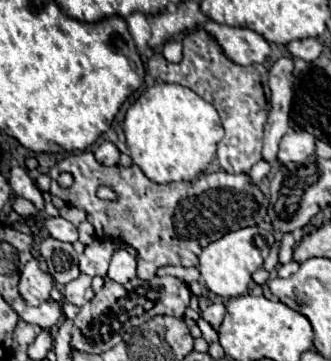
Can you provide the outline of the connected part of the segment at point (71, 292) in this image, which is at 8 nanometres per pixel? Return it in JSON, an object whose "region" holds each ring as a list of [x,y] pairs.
{"region":[[[80,274],[76,280],[72,280],[72,282],[68,282],[66,284],[66,298],[68,298],[68,302],[70,304],[76,304],[76,306],[84,306],[84,292],[86,292],[86,288],[90,288],[92,283],[92,278],[90,276],[86,276],[86,274]]]}

